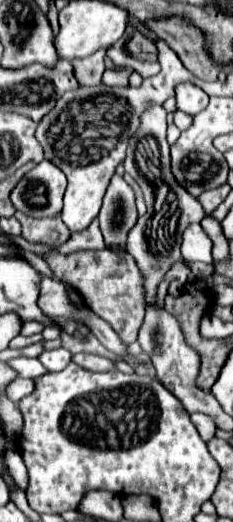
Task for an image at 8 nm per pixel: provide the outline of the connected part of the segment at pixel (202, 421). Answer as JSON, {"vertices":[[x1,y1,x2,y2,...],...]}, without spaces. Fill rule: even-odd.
{"vertices":[[192,412,190,418,192,418,192,424,198,428,202,440,208,442,214,436,214,430,216,430,214,416,208,416,208,414,202,414,202,412]]}

